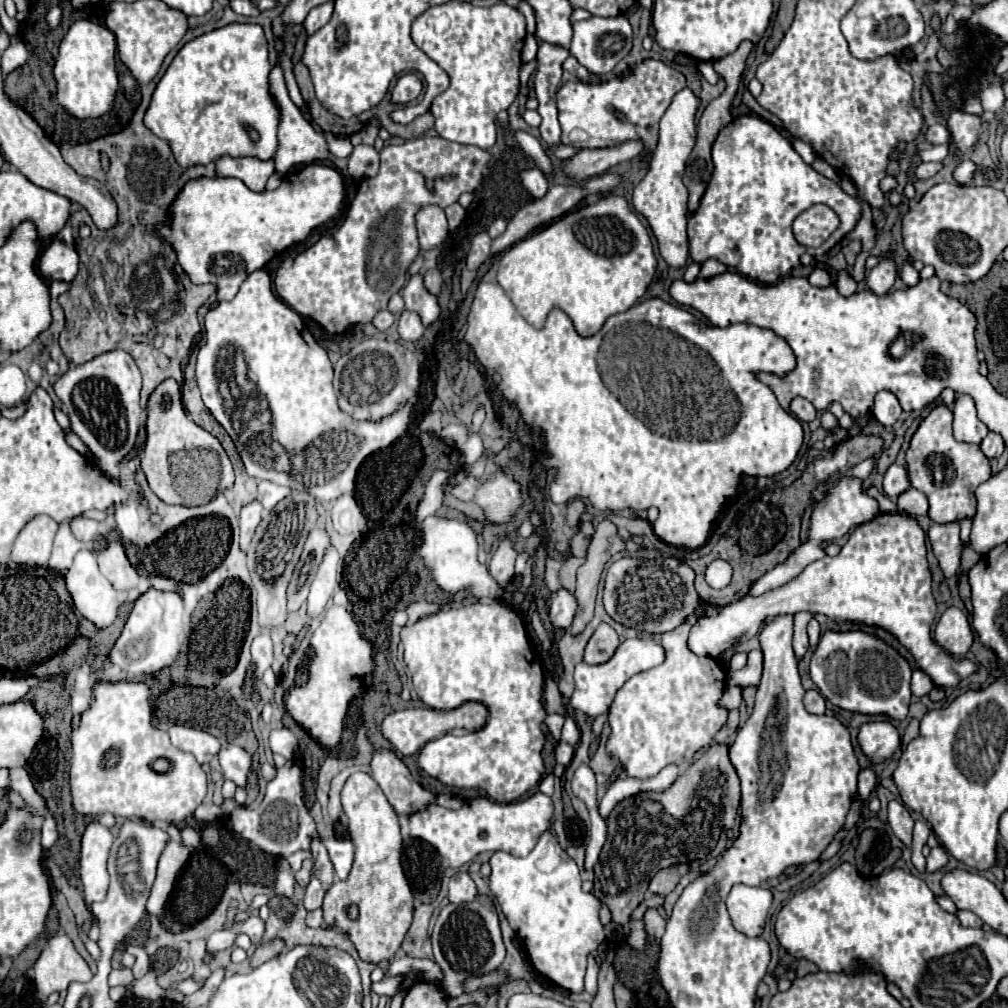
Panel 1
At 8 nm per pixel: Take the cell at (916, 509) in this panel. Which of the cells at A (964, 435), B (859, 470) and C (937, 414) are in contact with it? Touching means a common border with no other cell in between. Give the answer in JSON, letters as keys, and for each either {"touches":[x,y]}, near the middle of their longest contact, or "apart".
{"A":"apart","B":"apart","C":{"touches":[923,495]}}

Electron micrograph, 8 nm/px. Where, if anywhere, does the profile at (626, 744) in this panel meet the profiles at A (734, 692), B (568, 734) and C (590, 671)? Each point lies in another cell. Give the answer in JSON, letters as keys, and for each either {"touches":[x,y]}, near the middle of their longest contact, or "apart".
{"A":{"touches":[721,698]},"B":"apart","C":{"touches":[641,671]}}

